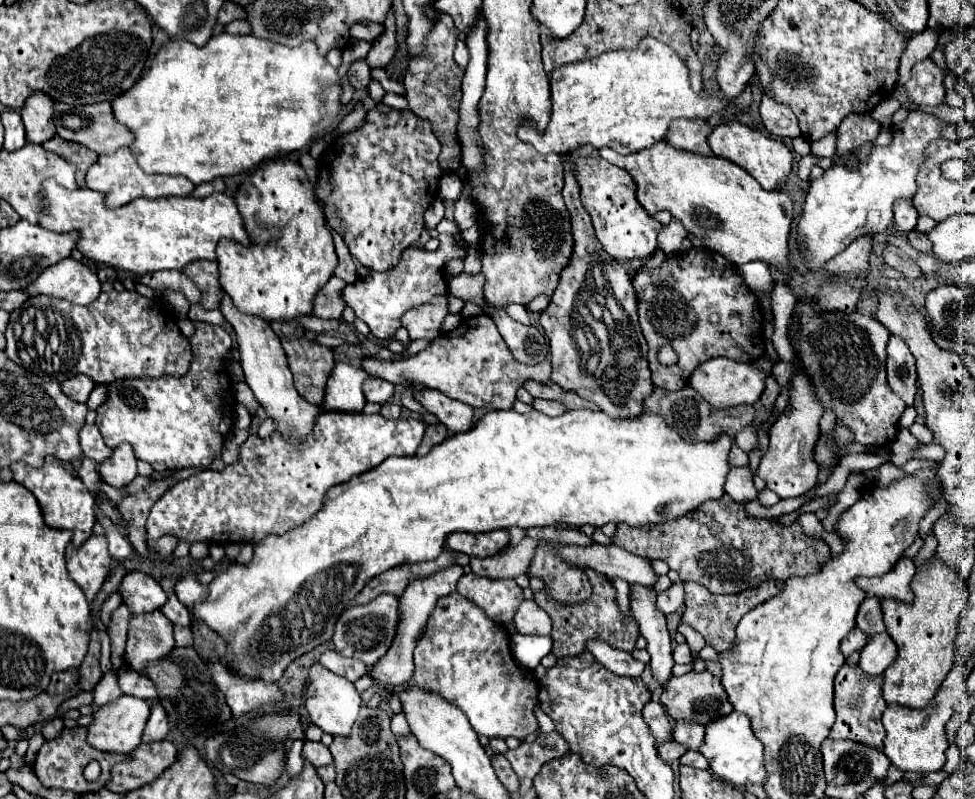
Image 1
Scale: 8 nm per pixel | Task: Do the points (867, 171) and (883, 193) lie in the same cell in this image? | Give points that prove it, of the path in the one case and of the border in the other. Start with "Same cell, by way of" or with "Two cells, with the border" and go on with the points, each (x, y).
Same cell, by way of (876, 178)

